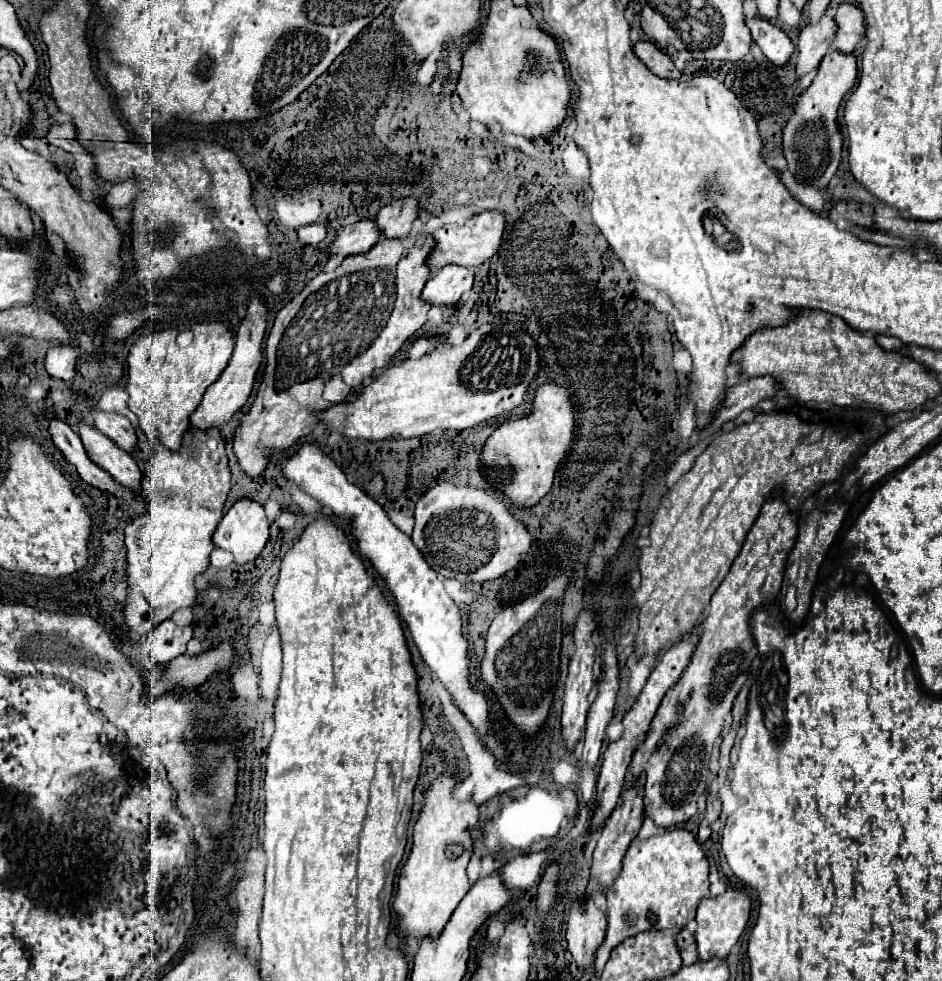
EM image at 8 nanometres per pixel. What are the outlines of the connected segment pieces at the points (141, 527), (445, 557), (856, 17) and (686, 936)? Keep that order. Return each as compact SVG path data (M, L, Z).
M219 429L189 431L189 435L177 453L155 443L153 455L145 463L141 489L147 511L125 527L127 595L123 611L135 643L145 639L159 623L171 619L177 609L195 605L195 577L209 567L209 555L215 549L211 535L223 517L231 489L231 471Z
M439 483L423 495L415 507L413 543L425 561L443 577L463 583L487 583L519 565L521 555L531 549L531 533L523 521L513 517L503 499L477 487Z
M839 3L833 19L837 23L837 33L831 49L839 53L851 53L865 35L865 15L861 15L861 9L855 5Z
M681 929L679 933L679 939L677 939L677 947L681 951L681 957L683 957L683 965L689 965L693 961L697 961L697 941L695 941L695 935L689 931L689 929Z

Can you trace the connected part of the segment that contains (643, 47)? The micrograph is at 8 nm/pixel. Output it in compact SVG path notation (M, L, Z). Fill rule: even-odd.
M639 41L635 45L635 53L657 77L665 77L665 79L679 79L681 77L681 71L673 65L673 61L661 49L657 49L651 41L645 41L645 43Z

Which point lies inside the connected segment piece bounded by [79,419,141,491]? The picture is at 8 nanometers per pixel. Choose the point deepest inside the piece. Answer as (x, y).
(122, 465)

